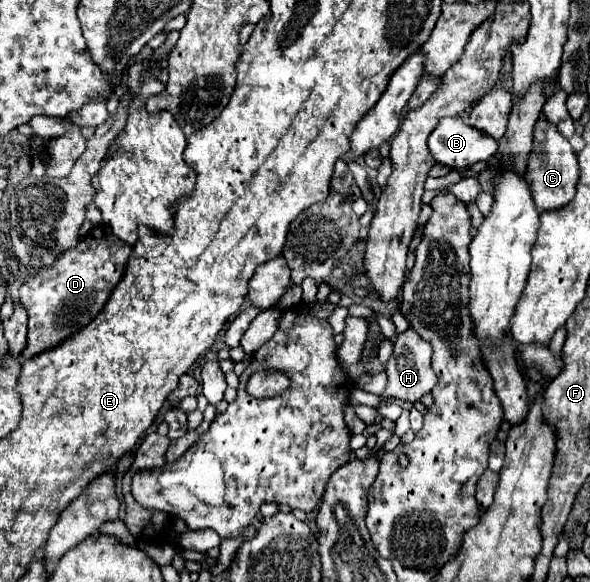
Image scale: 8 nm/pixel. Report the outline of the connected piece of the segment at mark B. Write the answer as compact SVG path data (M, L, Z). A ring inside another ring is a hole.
M444 117L428 137L434 159L452 169L464 169L476 161L490 159L498 151L498 141L484 131L476 131L460 117Z

